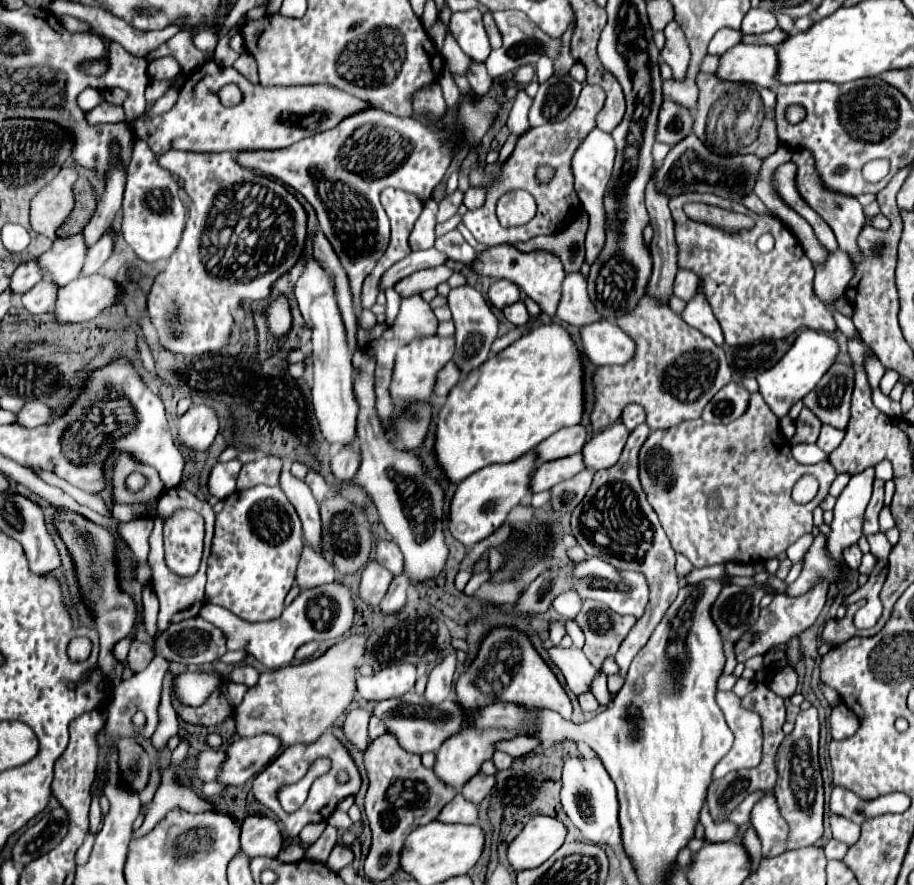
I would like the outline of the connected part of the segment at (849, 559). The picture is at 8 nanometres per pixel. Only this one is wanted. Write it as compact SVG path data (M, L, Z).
M850 545L842 551L842 557L844 557L844 563L852 569L852 571L858 571L860 567L860 559L862 559L862 551L858 549L858 545Z

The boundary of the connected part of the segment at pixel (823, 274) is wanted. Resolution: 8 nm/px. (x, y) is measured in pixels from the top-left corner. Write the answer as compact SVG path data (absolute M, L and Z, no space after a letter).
M840 249L836 253L830 253L824 267L816 267L816 279L814 279L814 293L822 301L834 301L838 299L850 281L852 267L848 263L846 253Z

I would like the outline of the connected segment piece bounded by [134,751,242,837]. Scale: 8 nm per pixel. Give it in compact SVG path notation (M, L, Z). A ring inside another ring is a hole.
M172 751L168 759L162 761L161 783L156 793L154 793L154 799L148 803L148 805L142 805L142 815L144 815L144 823L142 827L134 833L134 837L140 837L148 831L154 829L154 825L174 807L182 807L186 811L202 811L202 805L206 805L206 811L220 811L220 813L226 813L230 815L232 819L236 819L236 823L239 823L240 827L242 821L238 817L234 817L230 811L222 811L218 809L212 801L196 795L192 789L186 789L186 787L180 787L176 785L176 781L172 779L174 777L174 769L182 763L184 755L180 755L178 751Z

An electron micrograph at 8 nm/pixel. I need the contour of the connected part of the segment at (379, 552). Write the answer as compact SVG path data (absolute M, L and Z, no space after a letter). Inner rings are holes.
M378 541L376 543L376 559L394 575L402 573L402 555L394 541Z

